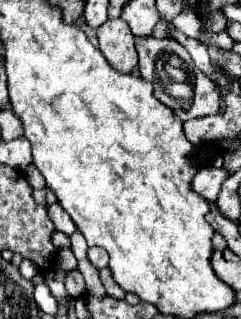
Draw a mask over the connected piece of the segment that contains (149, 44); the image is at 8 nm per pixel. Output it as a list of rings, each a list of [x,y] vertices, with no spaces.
[[[150,35],[148,39],[136,39],[138,55],[140,55],[140,75],[154,87],[154,97],[164,105],[172,107],[174,113],[186,121],[192,117],[214,115],[220,109],[220,87],[206,79],[206,75],[194,65],[190,53],[176,39],[156,39]]]

